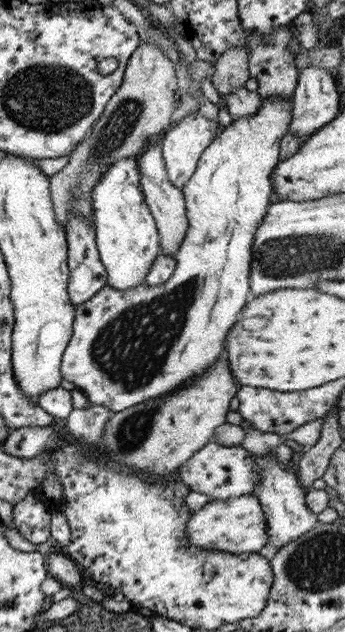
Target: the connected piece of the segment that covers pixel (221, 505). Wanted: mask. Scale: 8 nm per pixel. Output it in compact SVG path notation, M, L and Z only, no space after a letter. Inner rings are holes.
M253 494L235 497L227 501L210 501L192 513L187 522L186 536L194 546L229 553L255 553L267 545L268 522L265 521L262 505Z

